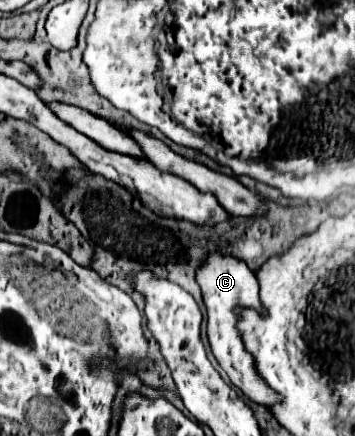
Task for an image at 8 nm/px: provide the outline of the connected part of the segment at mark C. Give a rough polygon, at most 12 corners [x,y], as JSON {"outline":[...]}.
{"outline":[[210,253],[196,273],[206,337],[228,381],[278,403],[256,373],[234,307],[262,309],[244,261]]}

